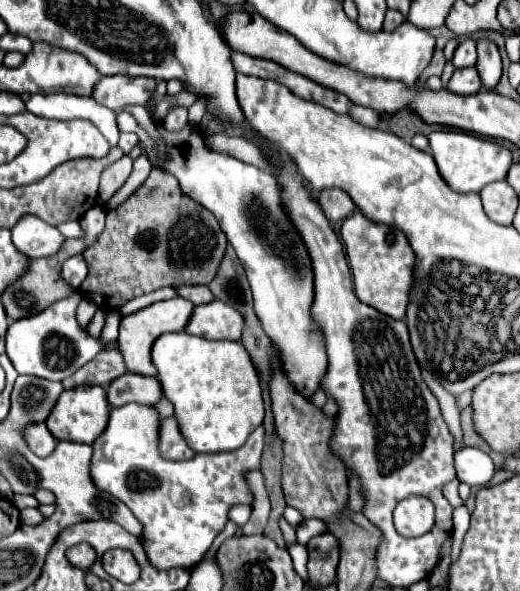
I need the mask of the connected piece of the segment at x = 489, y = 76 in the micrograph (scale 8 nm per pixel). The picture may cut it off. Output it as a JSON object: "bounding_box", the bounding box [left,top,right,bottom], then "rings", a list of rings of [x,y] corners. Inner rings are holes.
{"bounding_box":[478,41,502,91],"rings":[[[478,41],[478,75],[486,91],[492,91],[502,75],[502,59],[498,47],[492,41]]]}

